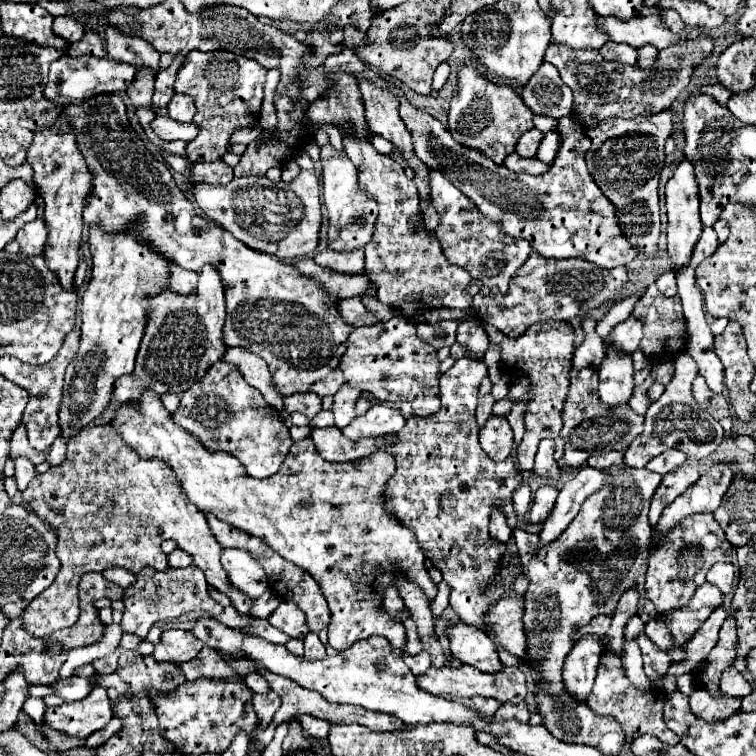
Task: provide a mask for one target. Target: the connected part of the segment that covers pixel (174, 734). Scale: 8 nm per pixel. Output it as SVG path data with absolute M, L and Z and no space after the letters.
M198 679L188 681L164 695L150 689L148 695L156 705L160 733L182 753L222 753L228 749L228 743L238 729L252 733L252 729L258 725L256 713L252 711L252 691L244 685L244 681Z

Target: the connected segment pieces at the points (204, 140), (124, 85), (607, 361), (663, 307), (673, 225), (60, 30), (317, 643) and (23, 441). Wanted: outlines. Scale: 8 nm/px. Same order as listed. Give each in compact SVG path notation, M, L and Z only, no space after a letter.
M190 51L182 63L174 89L178 93L192 95L196 103L194 121L202 125L204 131L198 133L194 141L186 145L186 157L190 163L212 163L218 161L228 145L230 133L248 125L258 123L258 113L262 105L262 87L266 79L266 69L252 59L232 55L230 51Z
M62 55L58 61L54 61L50 65L50 75L48 75L48 83L44 87L44 97L48 101L52 101L58 109L62 109L64 105L78 105L84 99L90 99L98 93L118 93L118 91L126 91L132 81L136 79L138 69L128 65L128 63L116 63L112 59L98 59L98 57L70 57L70 55Z
M606 349L606 357L598 369L598 395L606 407L620 407L628 403L634 389L632 359L614 349Z
M650 285L646 289L646 293L636 301L632 317L638 317L642 321L644 337L640 341L640 349L644 351L644 355L648 359L668 361L668 359L672 359L672 357L676 359L676 355L680 355L682 347L686 345L686 321L682 315L682 305L680 305L678 295L666 297L654 285Z
M682 159L672 179L666 183L666 209L668 209L668 257L676 271L688 263L692 251L702 235L702 221L698 213L698 185L694 179L694 169L688 159Z
M54 17L54 33L60 35L62 39L66 39L68 43L76 43L78 39L82 39L86 27L74 19L74 17Z
M308 633L304 637L304 655L308 659L322 659L322 657L326 657L326 647L322 645L322 641L318 639L316 633Z
M18 425L18 429L16 429L14 435L12 435L12 441L10 441L10 455L20 455L20 457L30 459L34 465L40 465L40 463L46 459L48 453L46 453L46 451L40 453L40 451L36 451L36 449L32 449L32 447L28 445L24 425Z

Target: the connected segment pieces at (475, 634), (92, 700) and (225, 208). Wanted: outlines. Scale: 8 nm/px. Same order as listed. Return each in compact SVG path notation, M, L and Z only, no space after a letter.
M456 619L446 625L444 635L448 639L448 649L452 657L456 657L458 661L472 665L474 669L486 671L486 673L502 669L498 653L490 637L484 635L482 629Z
M94 687L82 701L48 707L44 713L46 725L80 739L86 739L94 731L106 727L110 719L112 705L104 687Z
M308 153L296 157L302 173L290 183L272 183L266 177L234 177L226 185L196 183L194 203L210 221L230 231L244 245L278 259L300 259L316 253L320 231L320 193L314 163Z

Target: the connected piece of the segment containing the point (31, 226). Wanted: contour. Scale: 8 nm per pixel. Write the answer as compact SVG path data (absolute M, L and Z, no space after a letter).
M34 219L32 223L26 223L20 229L20 235L16 235L16 241L20 243L20 253L24 255L42 255L42 247L46 241L46 225L42 219Z

